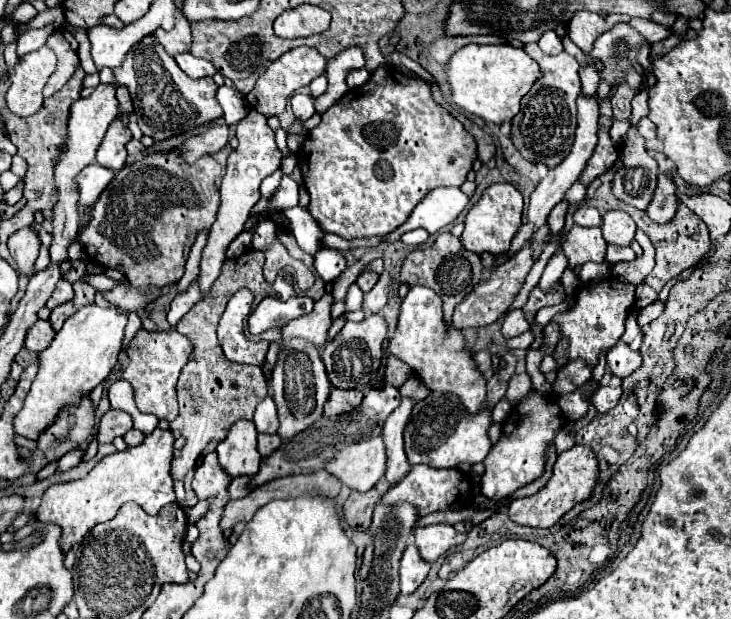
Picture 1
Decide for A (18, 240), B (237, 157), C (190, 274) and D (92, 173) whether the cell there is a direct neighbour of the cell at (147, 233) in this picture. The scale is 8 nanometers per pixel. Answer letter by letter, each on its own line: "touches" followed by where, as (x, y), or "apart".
A: apart
B: touches (218, 206)
C: touches (189, 251)
D: touches (105, 188)

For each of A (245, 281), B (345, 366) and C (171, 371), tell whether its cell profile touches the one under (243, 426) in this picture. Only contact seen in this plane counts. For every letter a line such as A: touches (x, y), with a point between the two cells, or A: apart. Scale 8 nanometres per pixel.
A: touches (233, 424)
B: apart
C: apart

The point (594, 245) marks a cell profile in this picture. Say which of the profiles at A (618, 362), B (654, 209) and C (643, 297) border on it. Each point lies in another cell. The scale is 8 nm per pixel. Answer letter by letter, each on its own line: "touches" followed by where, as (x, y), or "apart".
A: apart
B: apart
C: apart

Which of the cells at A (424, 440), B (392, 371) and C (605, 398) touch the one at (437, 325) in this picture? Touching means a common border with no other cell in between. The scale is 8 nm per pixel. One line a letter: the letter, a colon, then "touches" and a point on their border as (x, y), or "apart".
A: touches (460, 402)
B: touches (402, 361)
C: apart

